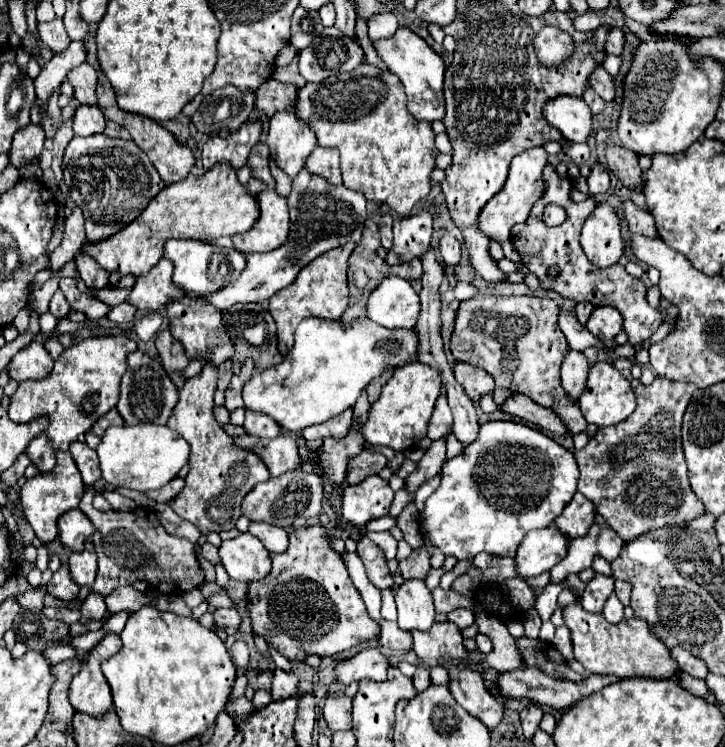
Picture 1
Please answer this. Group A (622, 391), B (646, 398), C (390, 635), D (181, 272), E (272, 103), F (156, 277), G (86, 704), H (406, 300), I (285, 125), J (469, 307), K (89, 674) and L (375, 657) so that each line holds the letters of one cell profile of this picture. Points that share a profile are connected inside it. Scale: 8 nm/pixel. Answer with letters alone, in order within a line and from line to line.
A
B
C
D
E
F
G K
H
I
J
L

